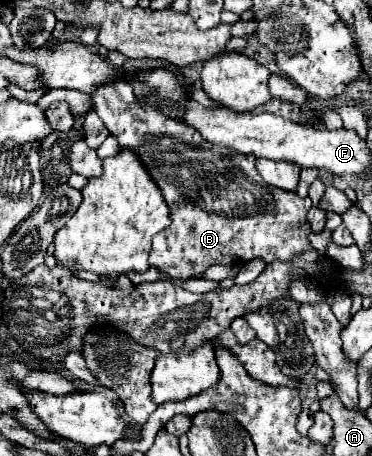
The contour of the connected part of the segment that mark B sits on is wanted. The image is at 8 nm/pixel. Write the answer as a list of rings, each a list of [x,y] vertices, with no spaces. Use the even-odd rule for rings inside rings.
[[[116,80],[113,84],[101,86],[91,98],[94,110],[100,114],[110,134],[118,140],[120,150],[130,150],[140,158],[170,208],[172,224],[164,230],[164,234],[156,234],[152,238],[150,266],[160,268],[172,278],[186,280],[190,276],[200,278],[202,270],[212,264],[244,264],[254,258],[260,258],[266,264],[272,260],[292,262],[296,256],[310,250],[310,224],[306,220],[310,198],[298,198],[296,192],[278,190],[262,182],[254,166],[254,156],[238,154],[236,150],[222,150],[220,146],[206,142],[196,128],[184,122],[176,122],[154,108],[138,106],[133,86],[125,80]],[[186,218],[192,220],[190,226],[184,222]]]

